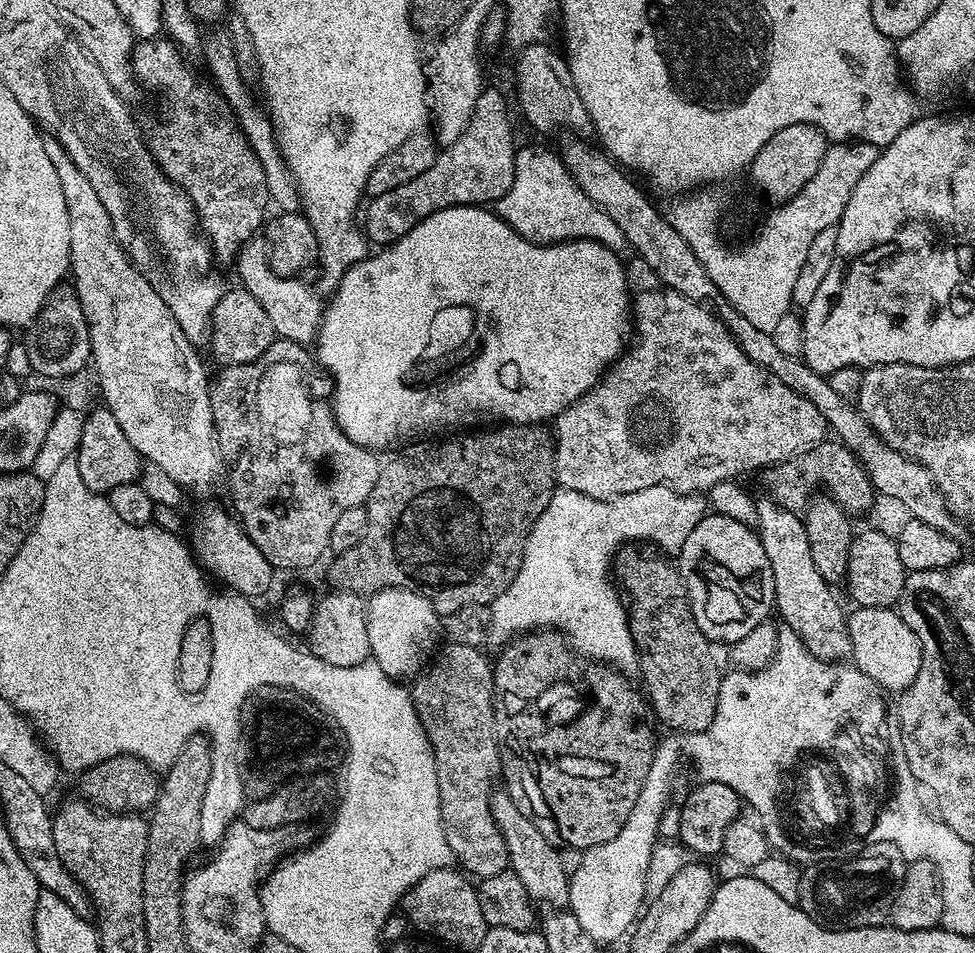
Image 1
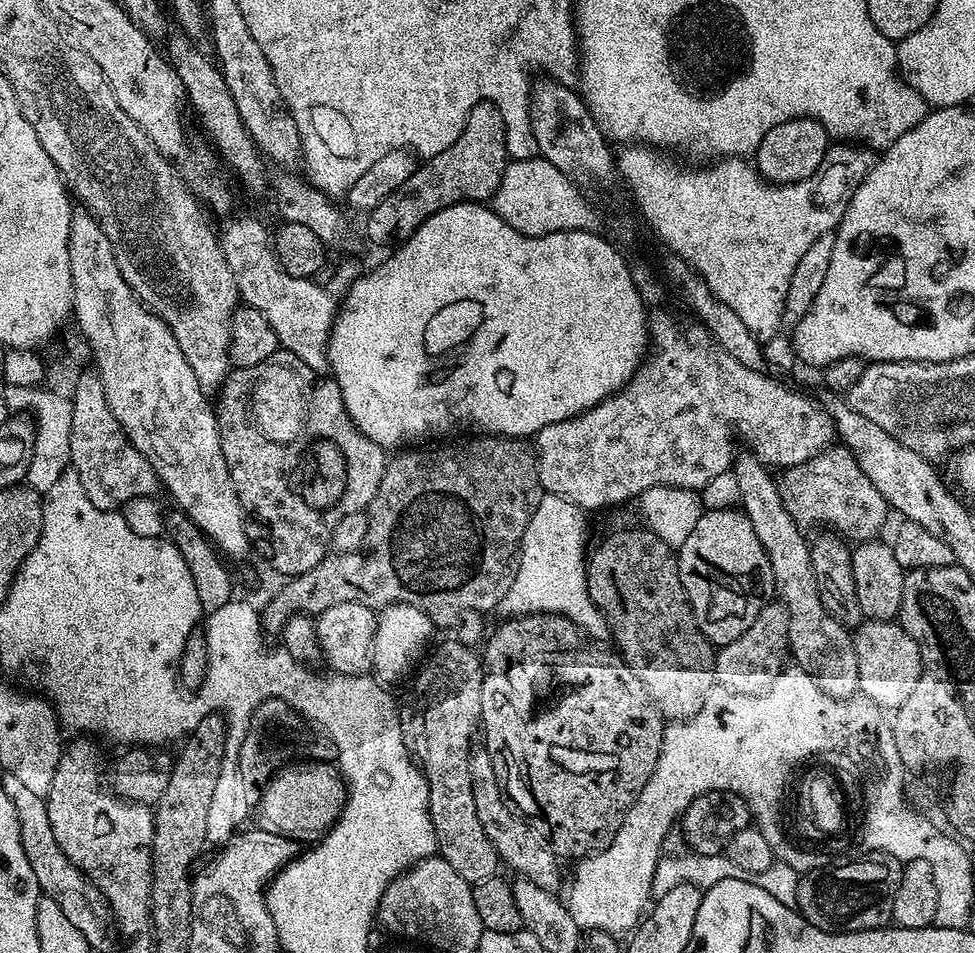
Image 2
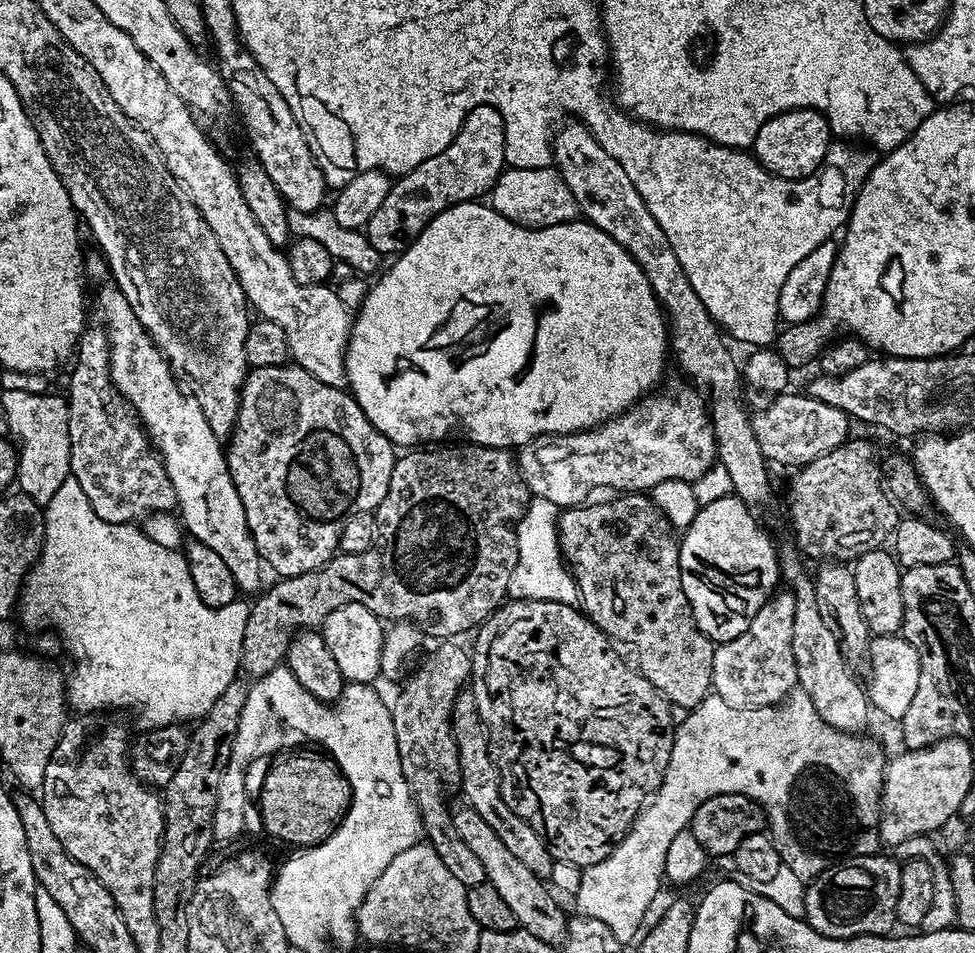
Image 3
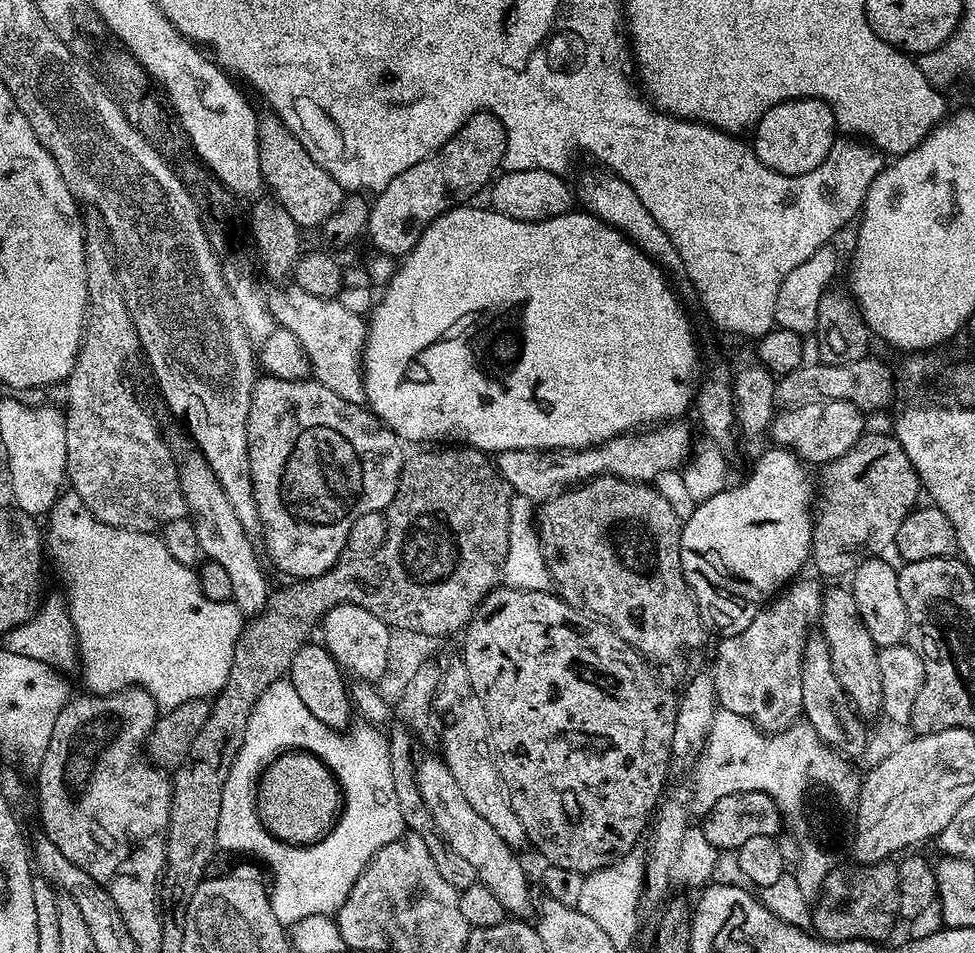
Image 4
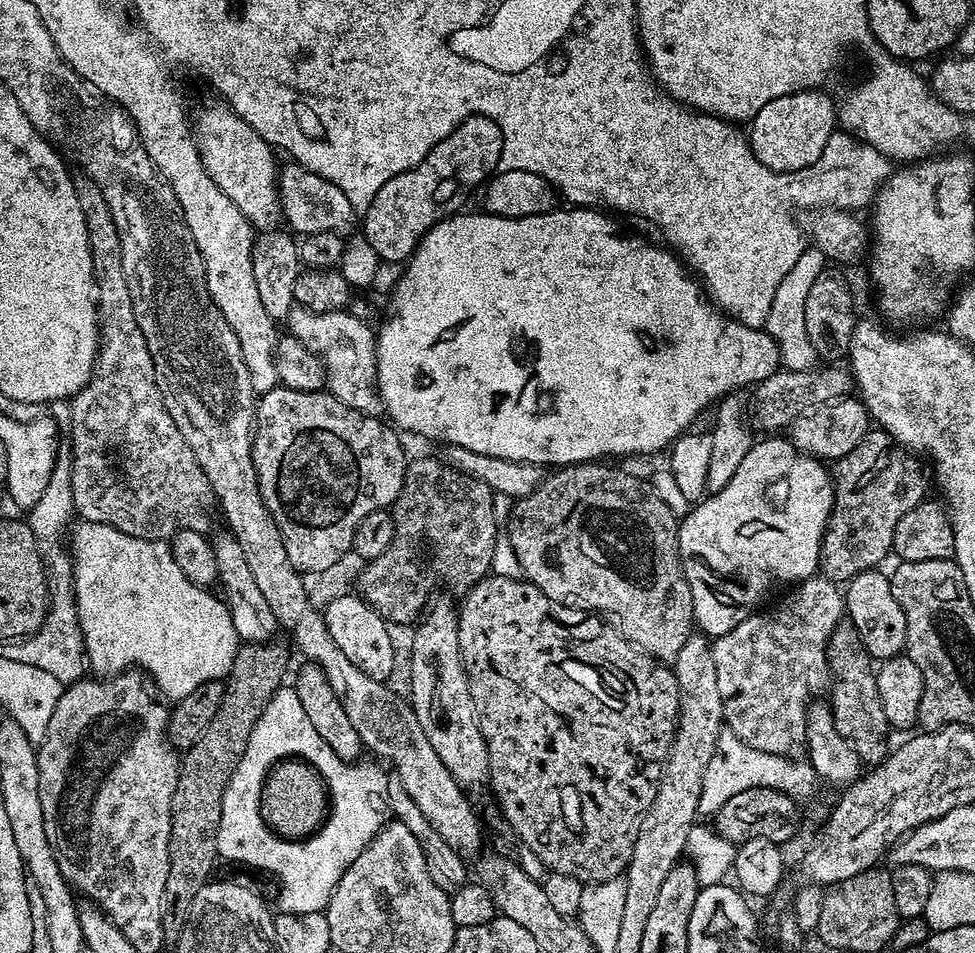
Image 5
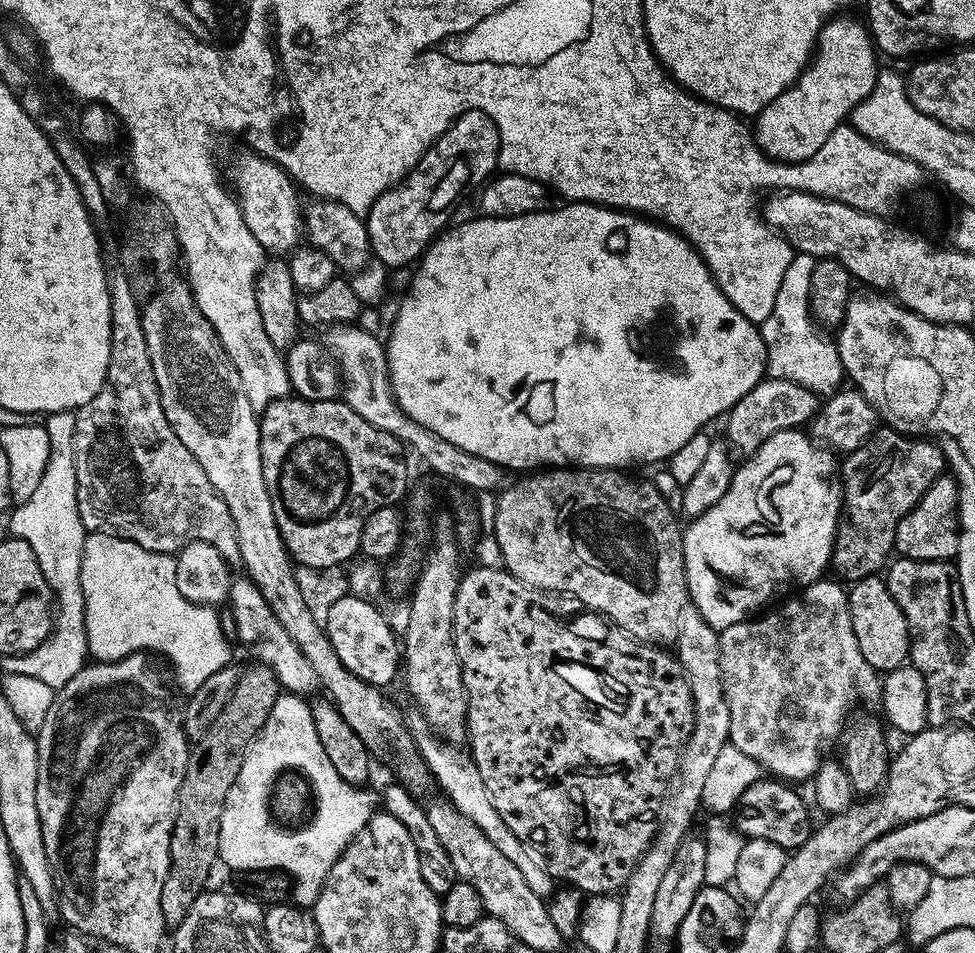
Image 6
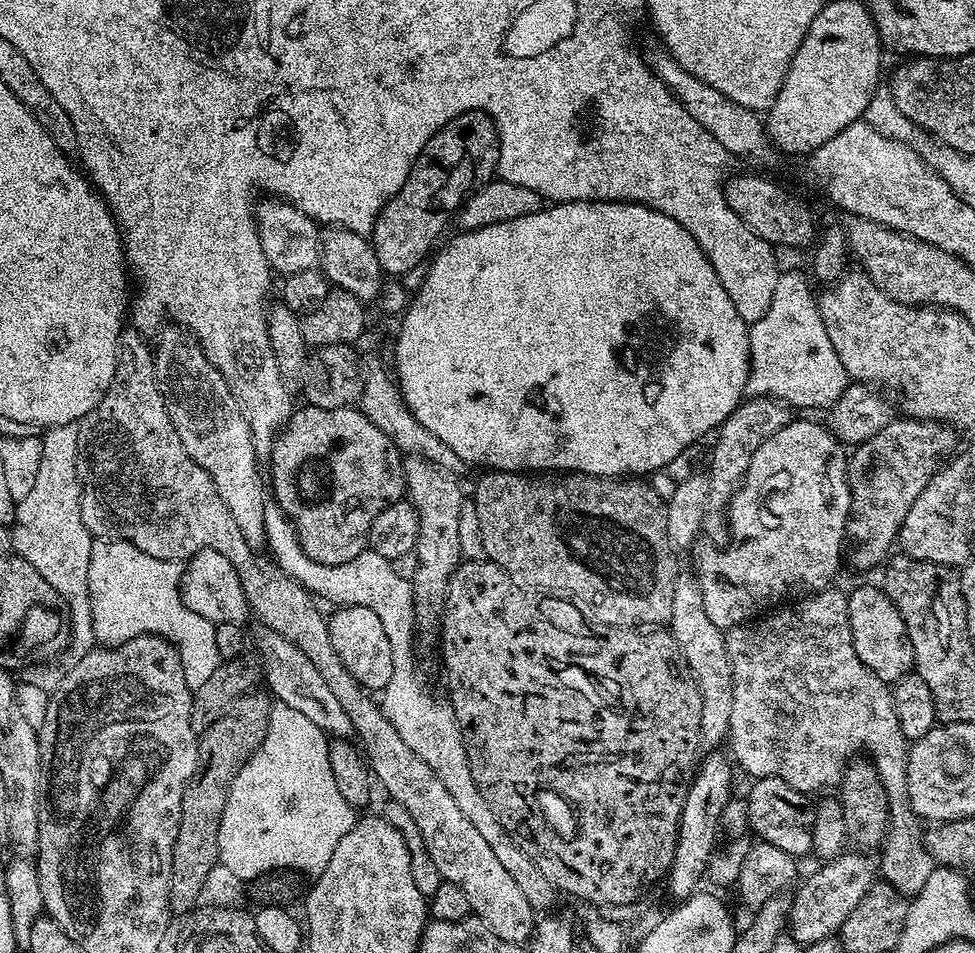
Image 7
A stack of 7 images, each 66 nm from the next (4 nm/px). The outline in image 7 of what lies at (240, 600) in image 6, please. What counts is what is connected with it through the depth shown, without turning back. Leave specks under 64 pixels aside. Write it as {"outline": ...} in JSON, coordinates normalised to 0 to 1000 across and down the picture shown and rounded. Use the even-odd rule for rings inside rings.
{"outline":[[[272,657],[264,660],[262,683],[267,689],[269,709],[273,718],[275,714],[274,725],[286,738],[306,745],[306,749],[314,749],[314,753],[318,753],[318,758],[322,758],[322,762],[326,762],[337,773],[360,773],[362,767],[359,749],[351,745],[351,737],[343,732],[343,727],[338,725],[338,720],[334,720],[330,707],[326,707],[322,695],[318,695],[318,690],[314,690],[314,686],[310,686],[310,682],[306,682],[306,678],[302,678],[302,674],[297,674],[289,665]]]}

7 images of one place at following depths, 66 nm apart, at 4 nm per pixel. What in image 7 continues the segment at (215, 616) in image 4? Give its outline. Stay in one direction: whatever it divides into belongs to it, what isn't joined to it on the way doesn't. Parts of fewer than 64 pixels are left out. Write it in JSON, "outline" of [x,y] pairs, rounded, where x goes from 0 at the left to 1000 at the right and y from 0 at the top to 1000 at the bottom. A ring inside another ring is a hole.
{"outline":[[[99,566],[92,577],[92,602],[90,603],[90,626],[92,640],[96,640],[96,665],[104,677],[114,678],[133,674],[143,667],[164,667],[174,673],[187,690],[187,703],[191,707],[193,721],[200,723],[219,707],[228,692],[219,672],[221,655],[216,655],[207,644],[199,644],[185,626],[186,593],[179,588],[154,586],[142,573],[128,567]]]}

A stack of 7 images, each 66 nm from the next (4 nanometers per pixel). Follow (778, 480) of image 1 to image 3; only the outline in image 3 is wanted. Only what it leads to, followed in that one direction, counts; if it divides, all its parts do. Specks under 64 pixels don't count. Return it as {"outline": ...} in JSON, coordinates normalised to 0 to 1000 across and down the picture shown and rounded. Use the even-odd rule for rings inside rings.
{"outline":[[[871,461],[864,468],[835,481],[835,485],[817,490],[808,508],[808,541],[816,557],[815,574],[830,589],[876,590],[884,581],[897,575],[907,575],[919,556],[920,530],[913,524],[905,503],[905,487],[898,484],[898,470],[890,462]]]}

